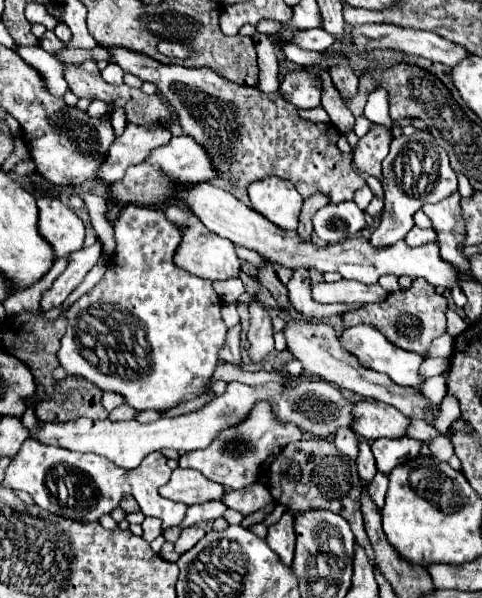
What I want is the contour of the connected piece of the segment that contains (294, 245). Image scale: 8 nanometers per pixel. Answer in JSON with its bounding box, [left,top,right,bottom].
[180,184,458,288]

